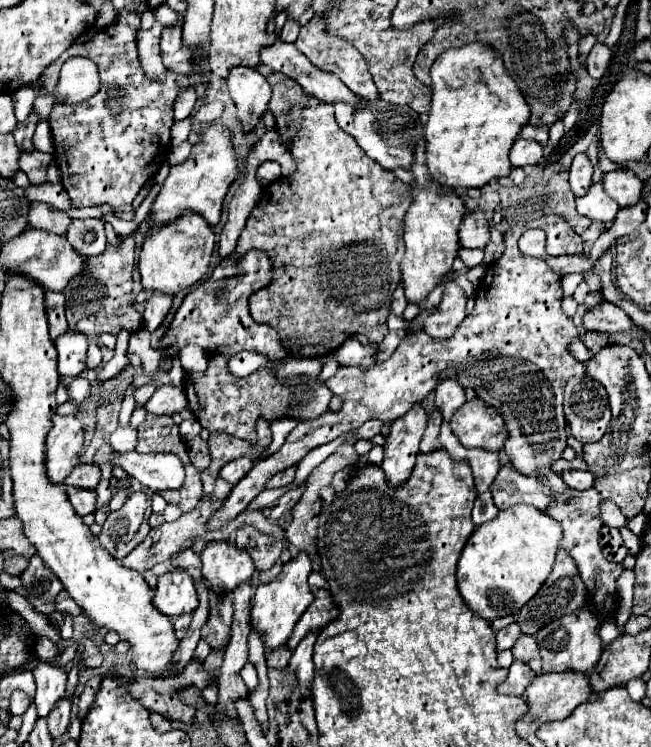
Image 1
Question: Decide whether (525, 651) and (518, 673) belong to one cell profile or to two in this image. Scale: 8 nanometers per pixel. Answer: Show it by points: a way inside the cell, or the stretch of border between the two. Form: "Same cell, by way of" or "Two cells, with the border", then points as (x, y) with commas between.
Two cells, with the border (515, 660), (523, 661), (526, 665), (529, 665), (529, 668), (532, 668), (537, 674)

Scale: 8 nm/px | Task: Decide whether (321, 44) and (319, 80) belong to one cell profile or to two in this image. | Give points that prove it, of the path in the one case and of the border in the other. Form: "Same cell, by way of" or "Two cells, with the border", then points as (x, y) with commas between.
Two cells, with the border (295, 43), (296, 47), (306, 57), (309, 57), (310, 61), (317, 68), (335, 73), (344, 82), (344, 85), (350, 91), (356, 93), (356, 95)

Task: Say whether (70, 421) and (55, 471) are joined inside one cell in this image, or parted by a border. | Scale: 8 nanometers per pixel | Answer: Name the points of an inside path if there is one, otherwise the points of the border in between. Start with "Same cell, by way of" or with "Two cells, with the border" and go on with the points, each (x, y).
Same cell, by way of (57, 446)

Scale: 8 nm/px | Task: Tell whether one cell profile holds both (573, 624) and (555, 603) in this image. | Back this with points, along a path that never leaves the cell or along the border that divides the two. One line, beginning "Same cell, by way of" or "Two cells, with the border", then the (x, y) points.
Two cells, with the border (535, 636), (542, 627), (549, 625), (552, 621), (563, 616), (578, 613), (580, 609), (583, 609), (583, 606), (589, 604)

